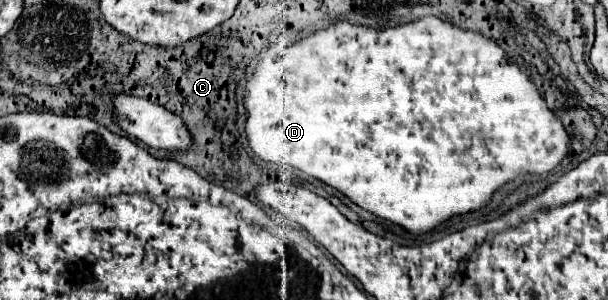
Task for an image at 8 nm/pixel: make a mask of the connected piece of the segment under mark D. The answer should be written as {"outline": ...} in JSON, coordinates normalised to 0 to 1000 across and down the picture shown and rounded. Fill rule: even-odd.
{"outline":[[[696,53],[673,80],[656,80],[646,93],[607,93],[577,73],[554,73],[535,100],[521,100],[518,113],[492,140],[456,140],[439,160],[439,173],[433,173],[429,200],[423,207],[413,260],[406,267],[400,333],[406,367],[403,460],[410,473],[410,493],[429,533],[488,560],[548,620],[597,700],[640,733],[676,780],[699,780],[745,720],[798,693],[808,673],[808,653],[827,613],[847,600],[857,580],[903,573],[936,513],[936,447],[926,427],[923,400],[900,353],[873,260],[834,193],[827,160],[788,107],[762,100],[719,53]]]}

